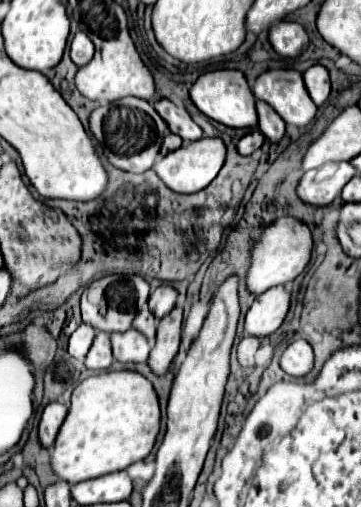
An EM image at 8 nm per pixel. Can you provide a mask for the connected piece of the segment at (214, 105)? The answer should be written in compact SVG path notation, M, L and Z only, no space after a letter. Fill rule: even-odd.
M216 70L202 74L192 90L190 90L192 102L198 106L200 112L204 112L208 118L230 126L230 128L256 128L258 114L256 114L256 98L244 78L238 70Z

